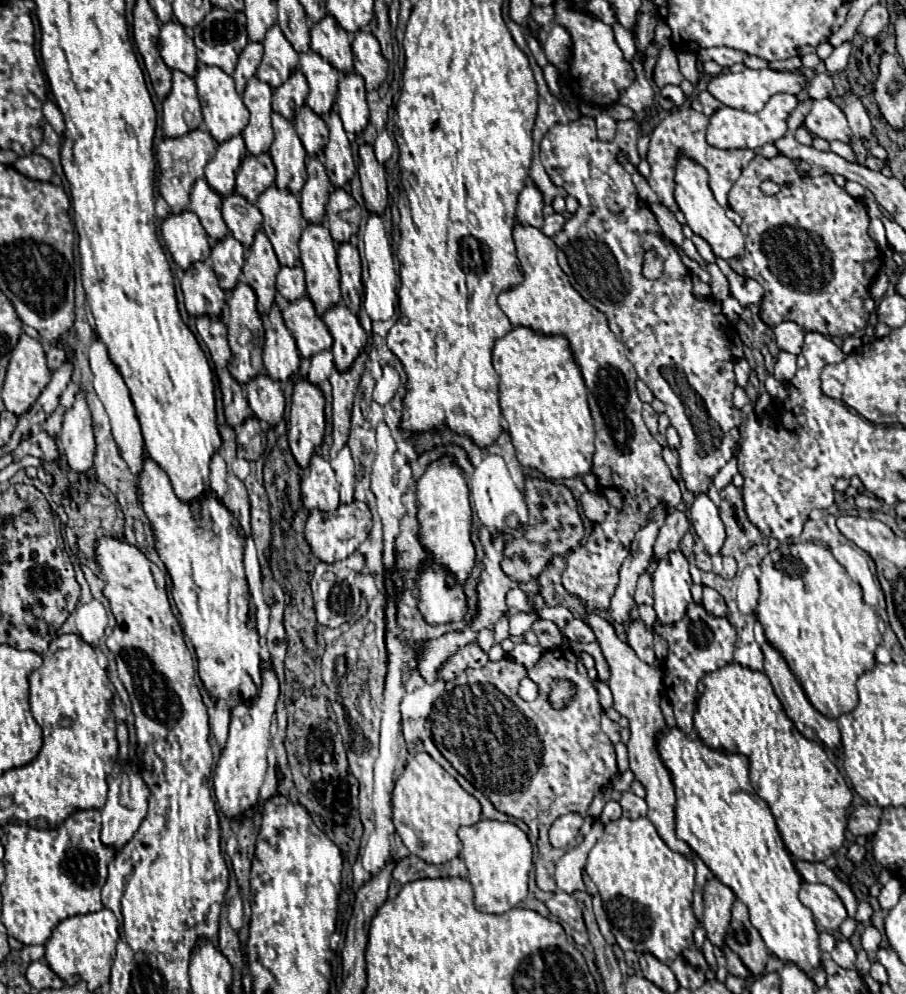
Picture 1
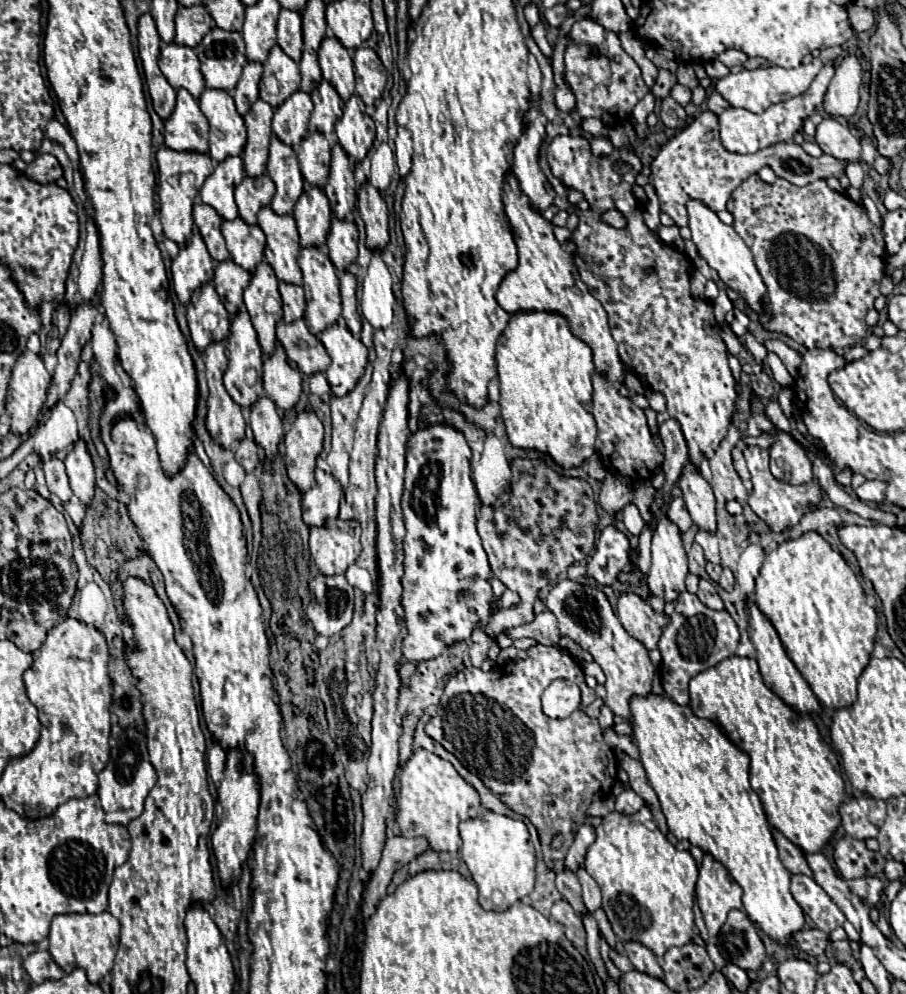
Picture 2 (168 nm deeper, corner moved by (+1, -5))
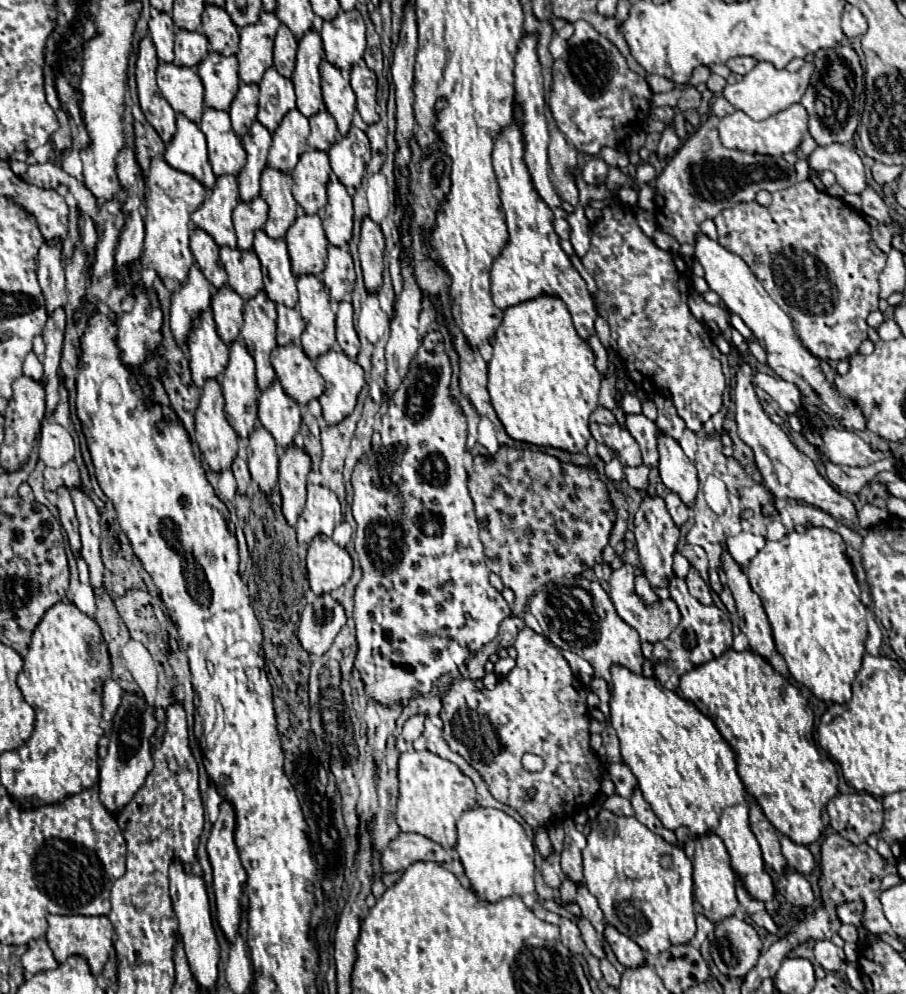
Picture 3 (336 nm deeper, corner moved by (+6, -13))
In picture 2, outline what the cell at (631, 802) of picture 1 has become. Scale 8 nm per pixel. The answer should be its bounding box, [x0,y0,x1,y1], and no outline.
[616,790,644,814]

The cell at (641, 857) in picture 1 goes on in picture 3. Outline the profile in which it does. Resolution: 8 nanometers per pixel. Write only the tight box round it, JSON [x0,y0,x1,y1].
[583,810,695,954]

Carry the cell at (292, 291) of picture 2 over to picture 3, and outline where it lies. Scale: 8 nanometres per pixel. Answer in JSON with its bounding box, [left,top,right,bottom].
[277,306,305,346]

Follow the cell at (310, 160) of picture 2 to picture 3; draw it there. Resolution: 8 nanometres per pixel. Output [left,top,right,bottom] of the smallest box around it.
[293,150,331,214]

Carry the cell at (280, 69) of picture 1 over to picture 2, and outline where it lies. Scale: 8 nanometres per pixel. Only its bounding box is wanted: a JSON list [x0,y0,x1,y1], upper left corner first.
[260,44,300,108]

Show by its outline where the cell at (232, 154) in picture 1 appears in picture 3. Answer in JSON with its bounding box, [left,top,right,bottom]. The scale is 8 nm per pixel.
[193,176,239,248]

